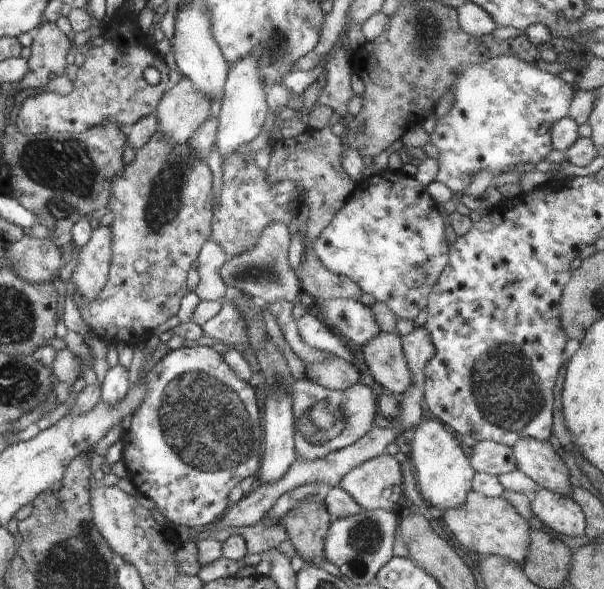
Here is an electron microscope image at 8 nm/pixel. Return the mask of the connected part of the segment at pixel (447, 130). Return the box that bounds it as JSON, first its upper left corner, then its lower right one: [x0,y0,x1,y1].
[429,54,576,196]

